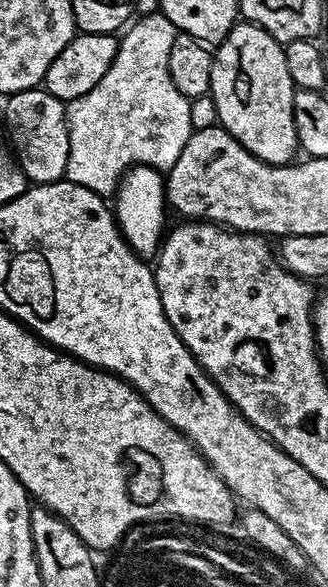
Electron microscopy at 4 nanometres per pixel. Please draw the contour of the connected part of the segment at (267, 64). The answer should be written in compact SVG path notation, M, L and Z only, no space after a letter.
M239 21L234 24L233 29L228 33L228 37L224 37L222 42L217 44L216 50L213 52L214 64L212 65L212 81L210 82L209 96L214 99L216 113L218 114L217 122L220 126L236 139L248 151L252 153L260 161L270 163L272 166L284 166L289 164L295 158L294 154L299 154L300 148L298 138L296 137L296 121L294 120L294 93L295 86L292 77L288 77L288 61L286 60L286 52L283 44L278 43L272 38L267 31L260 29L255 23L247 23Z

